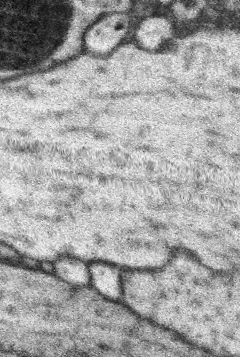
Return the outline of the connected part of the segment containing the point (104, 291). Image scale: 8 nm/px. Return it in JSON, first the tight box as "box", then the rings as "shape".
{"box":[88,262,123,300],"shape":[[[91,262],[88,264],[90,274],[90,287],[105,298],[121,300],[123,285],[121,274],[123,269],[107,262]]]}

